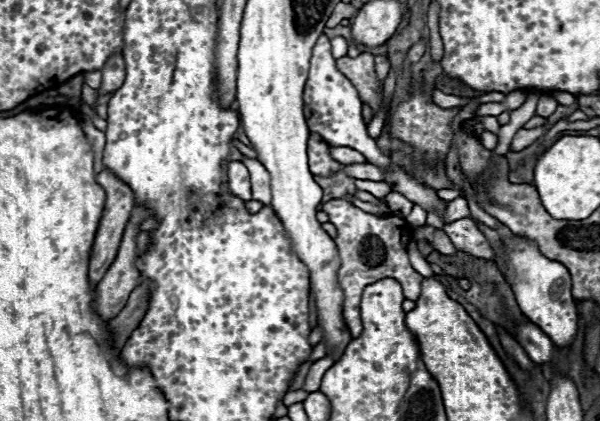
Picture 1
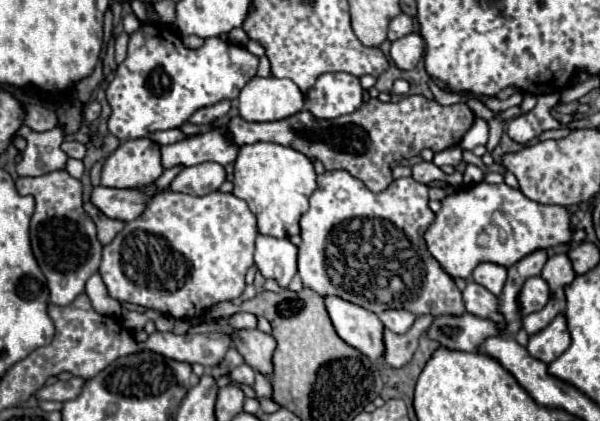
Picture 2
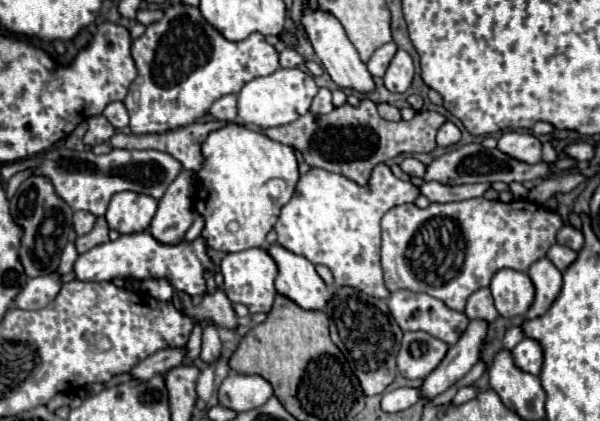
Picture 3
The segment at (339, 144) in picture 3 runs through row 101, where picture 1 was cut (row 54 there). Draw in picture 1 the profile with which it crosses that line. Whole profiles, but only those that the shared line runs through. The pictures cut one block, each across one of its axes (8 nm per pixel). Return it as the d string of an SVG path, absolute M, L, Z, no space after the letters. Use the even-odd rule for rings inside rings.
M368 52L360 54L358 58L344 56L336 62L336 66L354 84L362 102L368 102L370 108L374 112L378 112L380 102L382 102L382 94L378 94L378 80L376 80L376 72L374 72L374 56L368 54Z

